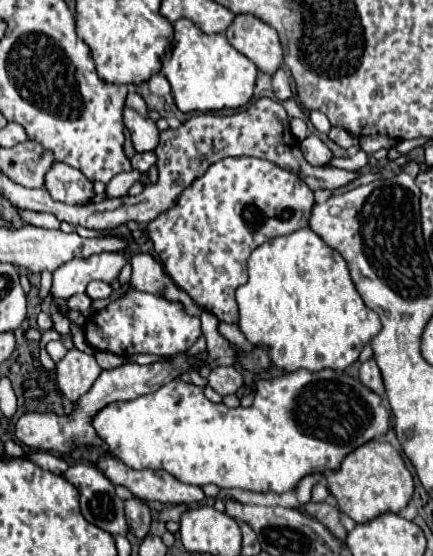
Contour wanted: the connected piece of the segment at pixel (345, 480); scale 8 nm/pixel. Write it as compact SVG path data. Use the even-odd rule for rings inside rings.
M370 440L364 446L356 448L352 454L348 454L340 470L328 472L326 480L330 494L338 500L338 508L358 524L366 524L378 514L398 514L408 506L414 494L412 474L406 468L400 452L392 444L378 440Z

